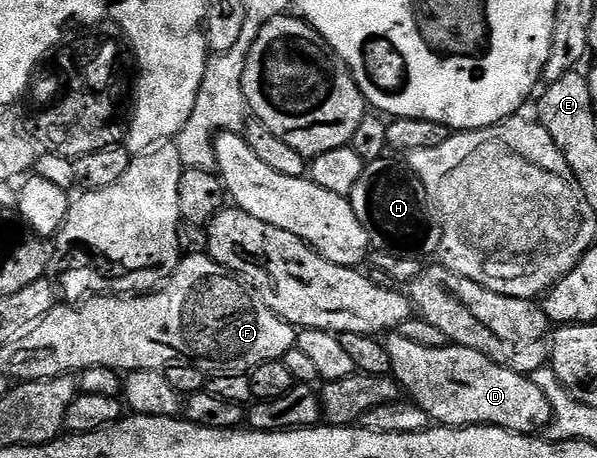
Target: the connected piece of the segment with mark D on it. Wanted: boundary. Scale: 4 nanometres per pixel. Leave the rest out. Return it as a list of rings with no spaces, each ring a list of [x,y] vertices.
[[[393,332],[384,339],[385,347],[387,348],[387,356],[391,356],[391,374],[396,378],[400,384],[402,391],[411,399],[413,403],[419,408],[423,408],[423,412],[427,412],[427,416],[437,424],[442,426],[502,426],[505,430],[513,430],[516,434],[528,434],[530,436],[536,435],[538,432],[544,431],[545,427],[549,425],[549,421],[553,419],[551,412],[551,404],[547,400],[547,396],[543,396],[539,384],[535,384],[532,377],[520,374],[514,370],[508,370],[506,366],[495,364],[487,356],[483,356],[483,352],[475,352],[466,346],[458,346],[456,344],[441,344],[445,346],[425,346],[424,341],[412,342],[407,340],[404,333]]]

